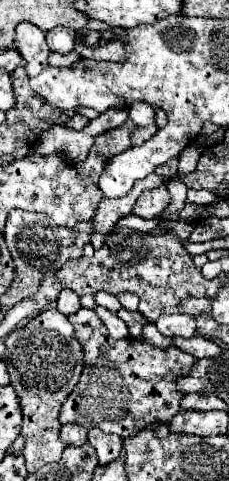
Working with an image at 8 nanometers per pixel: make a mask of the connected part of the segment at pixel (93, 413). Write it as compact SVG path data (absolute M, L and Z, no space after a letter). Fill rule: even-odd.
M79 309L77 313L69 315L71 325L75 327L75 335L83 345L85 351L85 365L83 365L83 373L81 379L77 383L77 387L73 389L73 393L69 395L69 399L63 403L61 407L61 423L79 423L87 429L99 427L105 433L115 433L121 439L135 435L141 427L149 425L151 421L165 421L169 423L173 419L173 415L179 411L179 401L181 401L181 393L177 391L177 375L185 375L185 371L189 371L189 367L195 363L195 357L177 349L177 347L167 347L165 351L161 351L159 347L151 347L151 343L145 341L137 341L137 339L113 339L107 335L107 329L103 325L103 321L97 317L97 313L93 309Z

